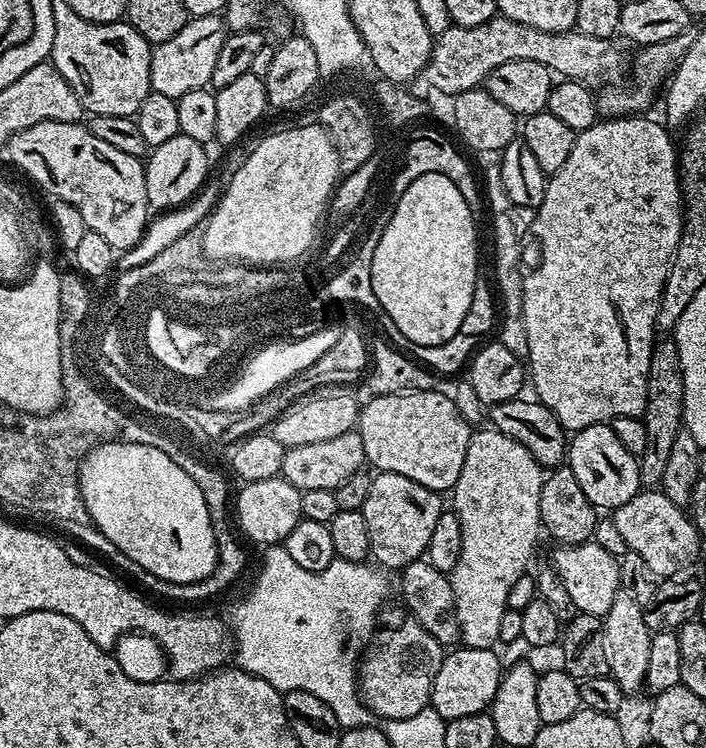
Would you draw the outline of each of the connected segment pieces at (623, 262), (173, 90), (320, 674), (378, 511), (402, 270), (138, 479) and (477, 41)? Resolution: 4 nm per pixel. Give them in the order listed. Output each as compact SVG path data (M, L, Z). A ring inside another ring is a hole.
M633 114L604 118L591 124L585 132L576 133L574 150L570 150L570 158L562 162L556 172L547 177L544 186L544 197L540 207L535 209L536 240L540 243L540 265L524 277L524 301L522 314L526 322L526 342L528 355L526 368L530 373L530 384L536 387L535 399L552 411L554 418L569 433L582 430L591 424L611 422L619 416L643 417L646 406L646 382L650 370L652 346L658 336L656 315L660 309L660 299L664 283L668 277L668 265L676 254L680 234L684 231L682 215L682 193L678 173L678 148L672 145L672 136L663 128L659 119L651 120L648 114Z
M189 19L188 24L182 26L182 30L178 30L178 34L174 34L174 38L170 38L166 42L153 47L150 60L150 80L153 92L166 94L176 100L182 94L187 94L189 90L207 88L211 85L212 75L214 74L214 62L218 62L218 54L222 50L226 36L224 32L223 34L220 32L204 32L204 24L205 21L203 19Z
M268 546L263 552L264 565L261 566L248 597L238 601L232 612L230 635L234 641L235 663L244 671L270 682L270 686L274 686L282 694L296 690L314 694L334 712L341 729L371 725L374 717L360 698L358 652L356 656L352 640L373 631L372 615L376 608L368 604L368 600L387 590L388 580L384 577L387 575L371 563L339 558L332 560L330 566L326 566L326 570L321 572L302 570L302 566L298 566L298 562L294 562L294 558L290 558L290 554L286 554L282 546Z
M381 472L373 475L370 498L366 498L362 509L370 530L371 559L384 570L402 570L410 562L421 559L428 551L430 533L442 511L440 500L441 493L418 486L411 478L402 478L402 474Z
M425 174L418 177L416 183L410 185L408 192L402 194L398 206L393 207L393 220L385 227L384 239L378 242L374 291L376 304L380 306L384 304L383 315L392 319L396 327L400 328L402 334L413 344L420 347L438 346L439 343L446 342L448 338L460 335L462 318L466 318L466 310L470 310L470 302L474 298L474 290L478 283L478 277L476 277L476 220L472 216L475 216L474 209L466 202L466 198L462 198L458 186L454 186L454 182L450 182L450 178L439 174Z
M122 440L100 442L81 461L79 482L88 520L103 536L110 538L126 558L138 562L142 570L171 584L196 584L216 569L220 547L216 545L206 498L198 482L194 482L194 478L190 478L190 474L162 450Z
M494 15L478 26L453 26L435 37L432 53L424 69L411 81L414 95L427 97L433 88L445 98L457 96L471 88L479 88L489 74L506 62L542 62L557 77L581 82L602 80L612 75L620 66L620 52L612 40L590 38L575 30L547 32L522 22L514 22L502 15Z

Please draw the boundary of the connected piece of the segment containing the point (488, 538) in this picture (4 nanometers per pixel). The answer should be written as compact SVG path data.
M491 426L473 431L462 474L458 474L458 482L450 490L450 508L462 526L462 554L458 554L458 566L454 566L450 579L456 599L460 639L465 648L495 649L500 644L498 629L502 623L502 614L509 608L510 586L514 586L514 582L518 582L518 578L529 571L533 563L532 551L542 537L540 499L545 475L545 469L540 467L534 454L522 446L522 442L514 442L514 438L497 432Z

